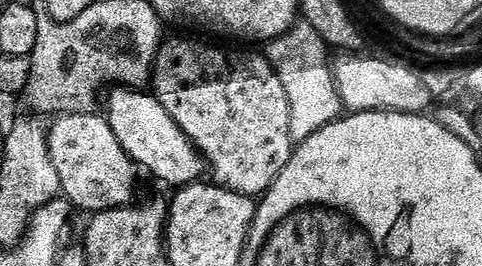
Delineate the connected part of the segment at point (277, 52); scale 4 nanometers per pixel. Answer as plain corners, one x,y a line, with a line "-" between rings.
299,24
264,49
270,66
277,72
289,98
290,134
294,143
303,142
320,128
336,121
343,112
335,79
329,44
309,24

